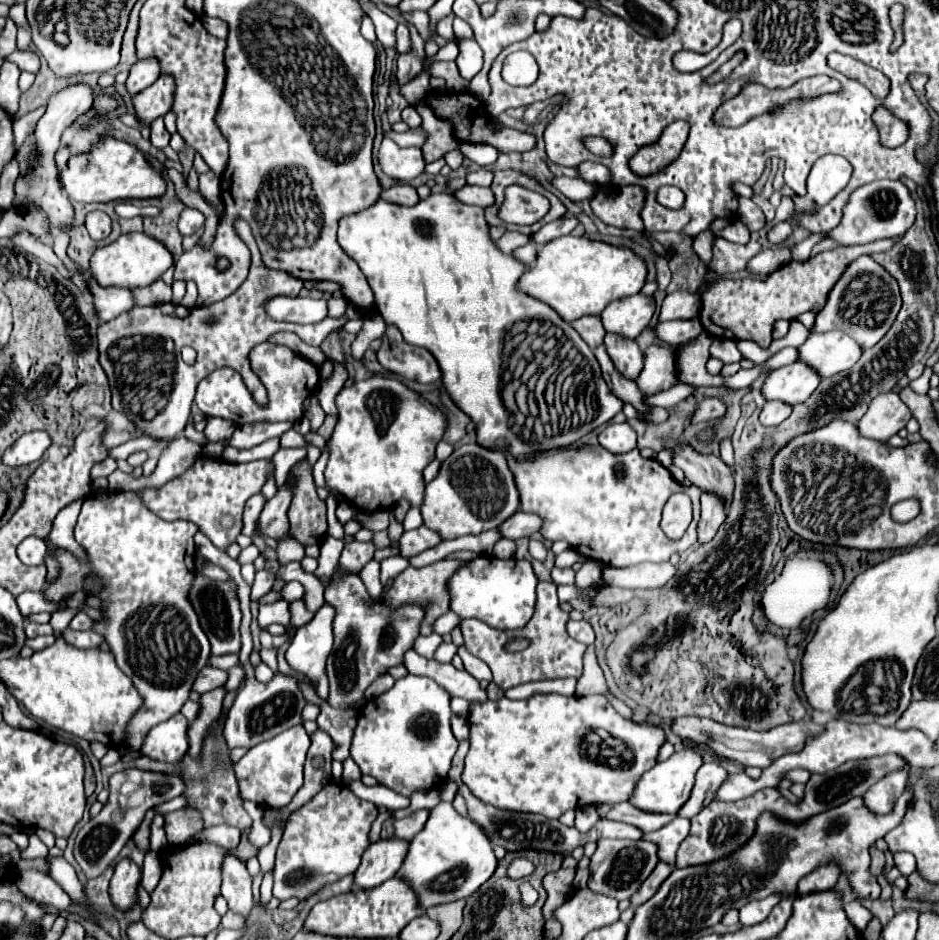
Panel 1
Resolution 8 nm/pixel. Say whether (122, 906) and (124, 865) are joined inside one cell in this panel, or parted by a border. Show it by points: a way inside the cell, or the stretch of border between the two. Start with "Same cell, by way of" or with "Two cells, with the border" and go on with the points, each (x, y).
Same cell, by way of (122, 894)

